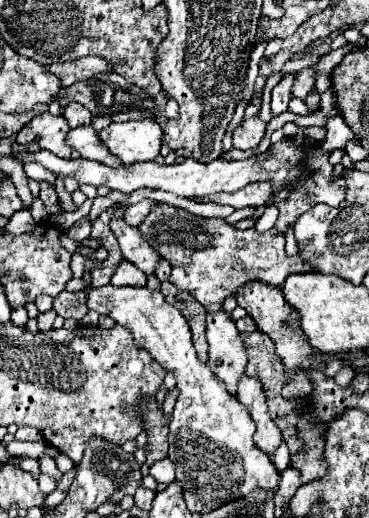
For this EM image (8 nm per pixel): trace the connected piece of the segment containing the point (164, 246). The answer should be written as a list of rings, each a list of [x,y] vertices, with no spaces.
[[[158,204],[140,224],[140,232],[150,246],[172,264],[170,282],[178,290],[192,294],[208,312],[216,312],[216,308],[248,280],[282,286],[292,272],[314,272],[314,266],[300,254],[288,256],[284,252],[284,236],[278,236],[278,232],[268,230],[258,234],[254,228],[236,230],[220,218],[198,218],[168,204]]]

